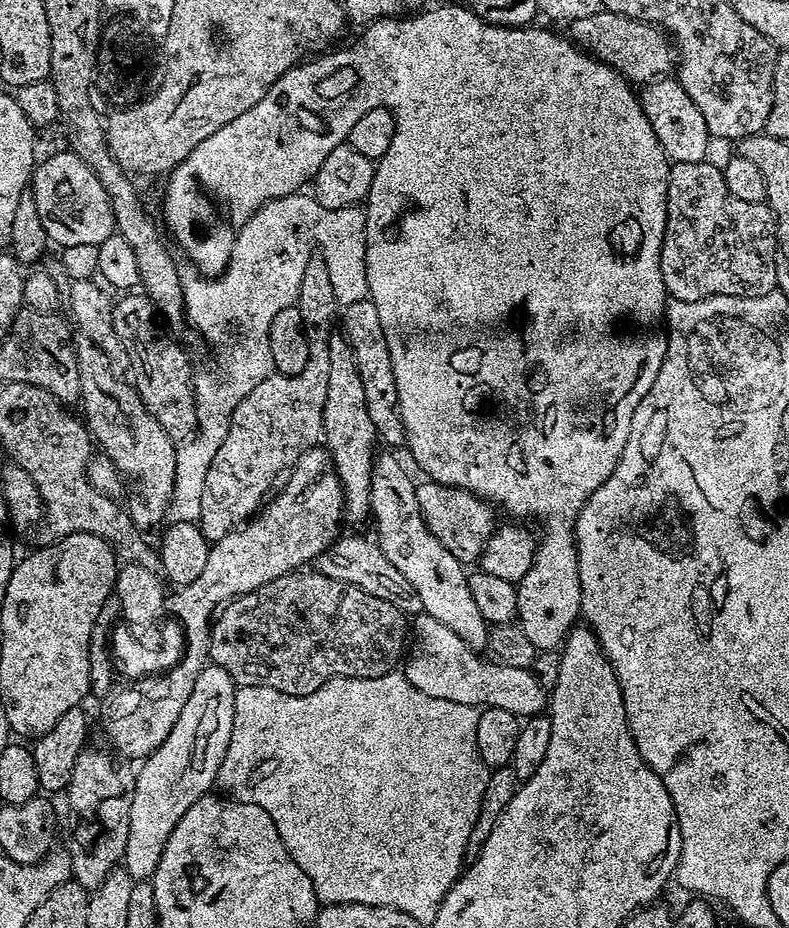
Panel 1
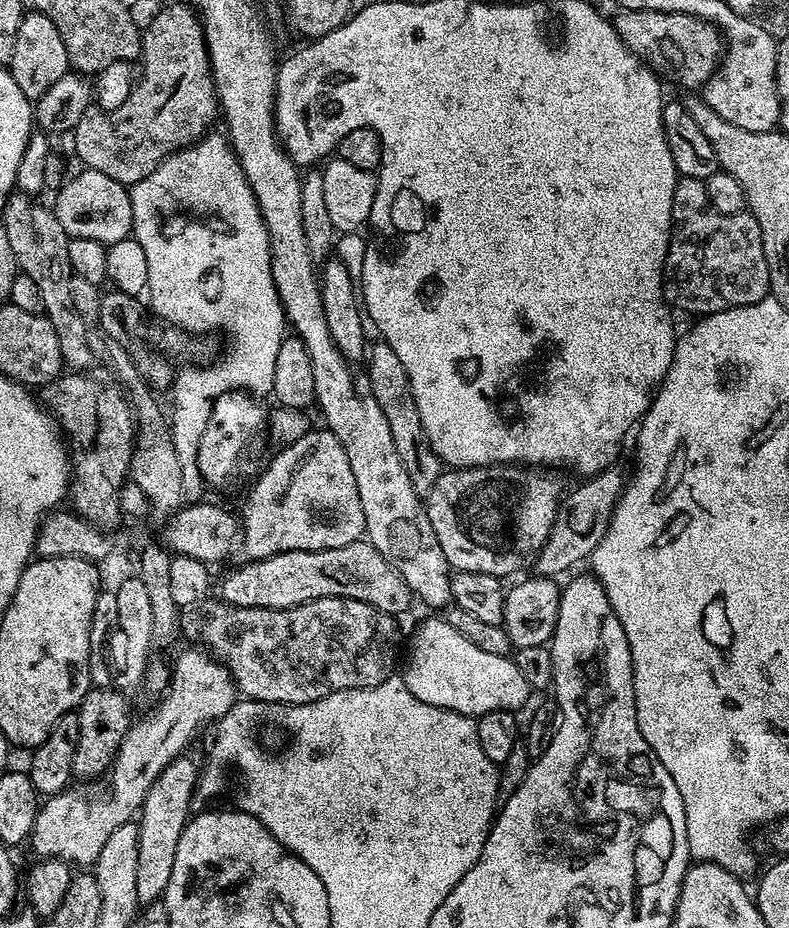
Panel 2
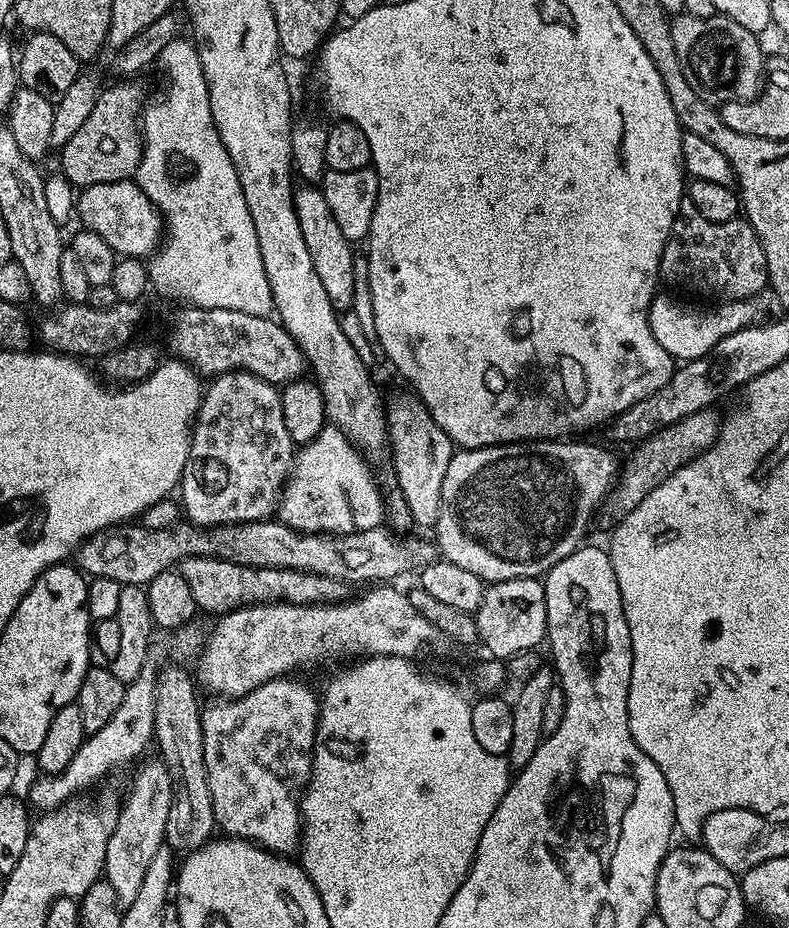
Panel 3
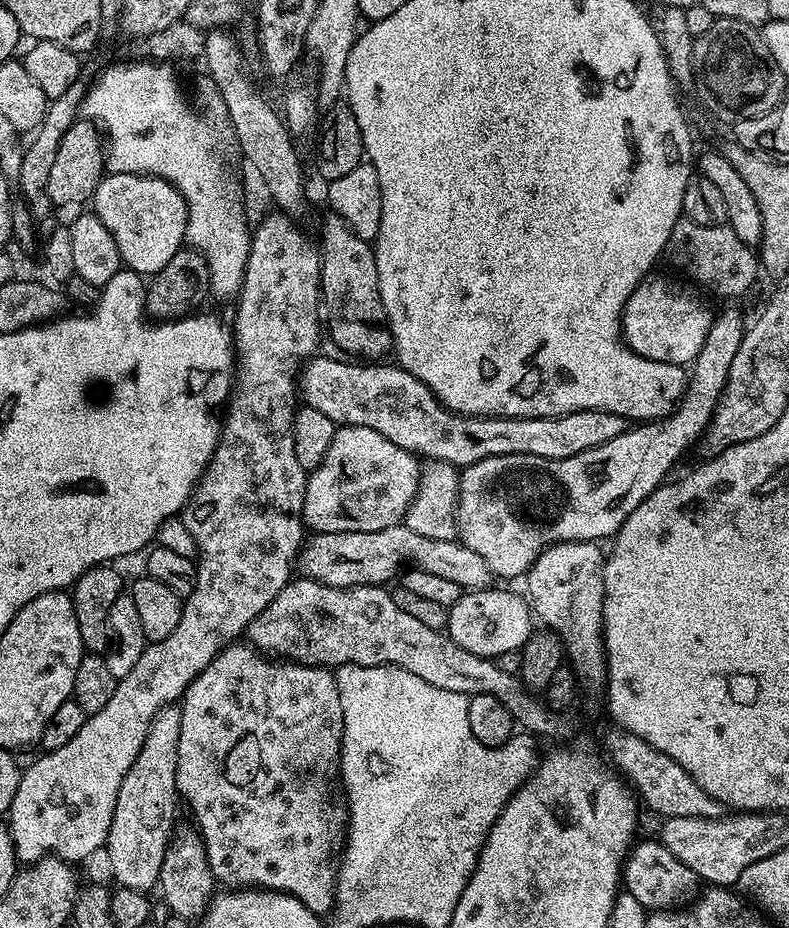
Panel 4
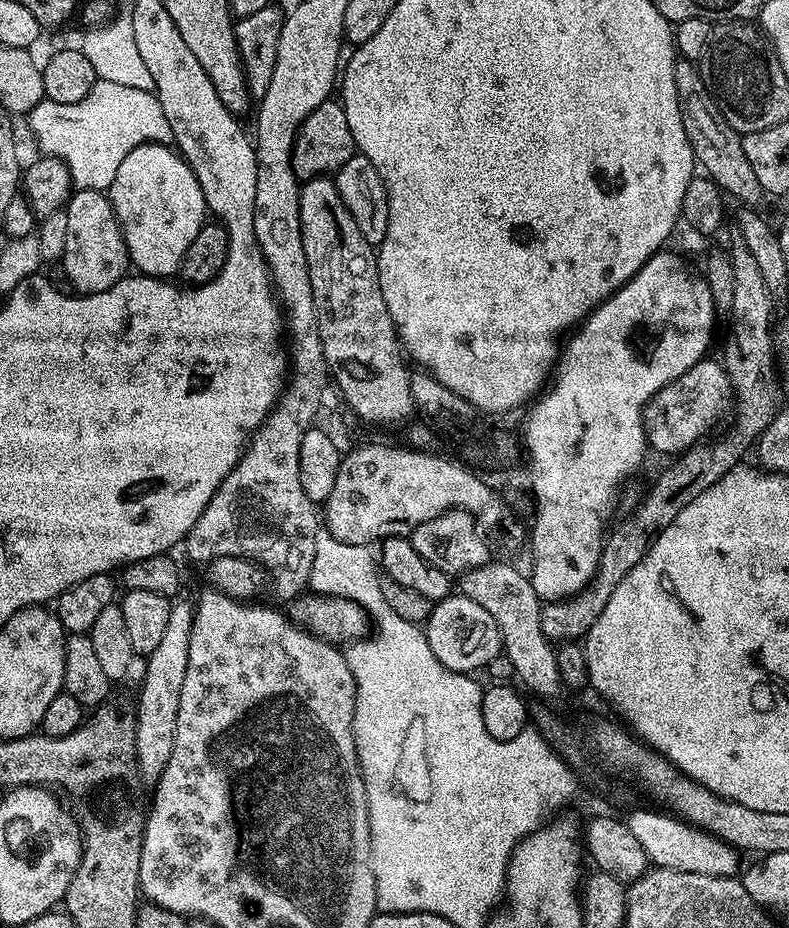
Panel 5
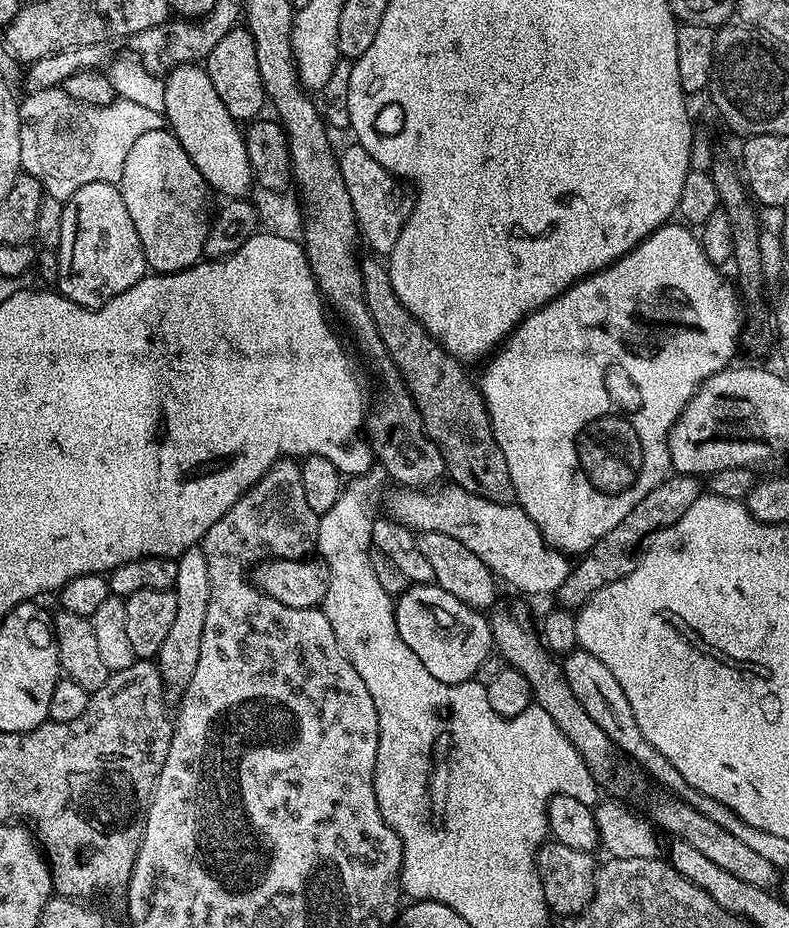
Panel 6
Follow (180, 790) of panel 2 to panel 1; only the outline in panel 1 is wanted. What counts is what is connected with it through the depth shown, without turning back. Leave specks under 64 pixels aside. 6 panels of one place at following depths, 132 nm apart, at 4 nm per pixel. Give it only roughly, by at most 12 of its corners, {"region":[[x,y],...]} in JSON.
{"region":[[198,674],[139,765],[123,871],[151,881],[182,814],[213,791],[237,687]]}

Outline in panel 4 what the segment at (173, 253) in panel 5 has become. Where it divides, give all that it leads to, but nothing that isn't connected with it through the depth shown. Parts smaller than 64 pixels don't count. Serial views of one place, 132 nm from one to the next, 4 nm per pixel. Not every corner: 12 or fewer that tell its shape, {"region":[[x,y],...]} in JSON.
{"region":[[105,175],[90,208],[123,267],[154,274],[185,243],[175,186]]}

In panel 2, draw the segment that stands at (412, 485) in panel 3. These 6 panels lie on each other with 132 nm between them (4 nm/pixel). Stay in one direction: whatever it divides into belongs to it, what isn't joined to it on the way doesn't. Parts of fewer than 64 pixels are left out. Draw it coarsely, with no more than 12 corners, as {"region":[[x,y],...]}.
{"region":[[388,344],[366,352],[398,458],[426,494],[442,471],[408,375]]}

